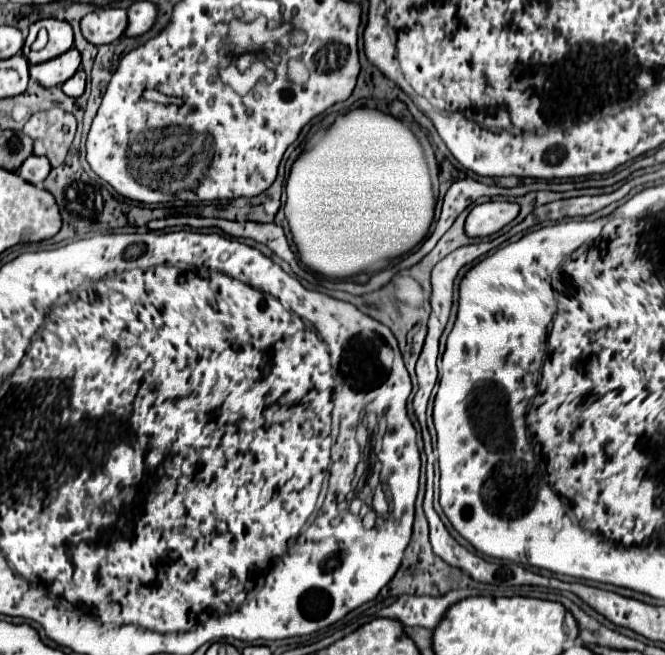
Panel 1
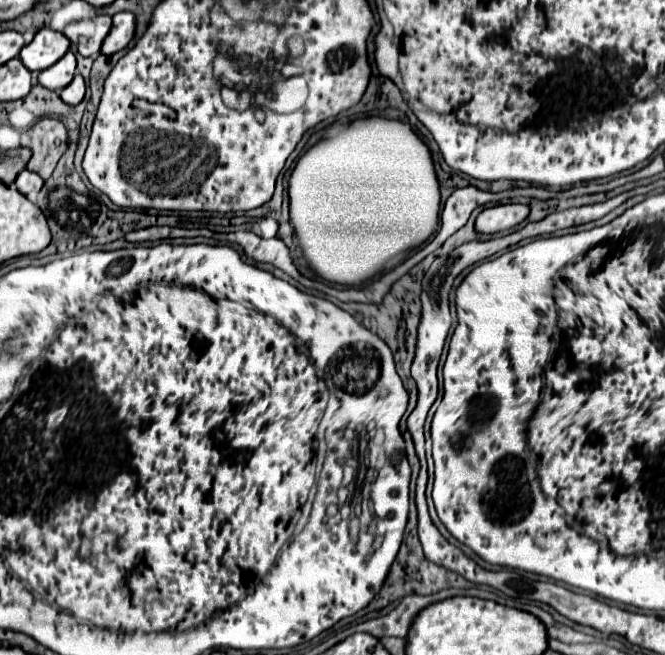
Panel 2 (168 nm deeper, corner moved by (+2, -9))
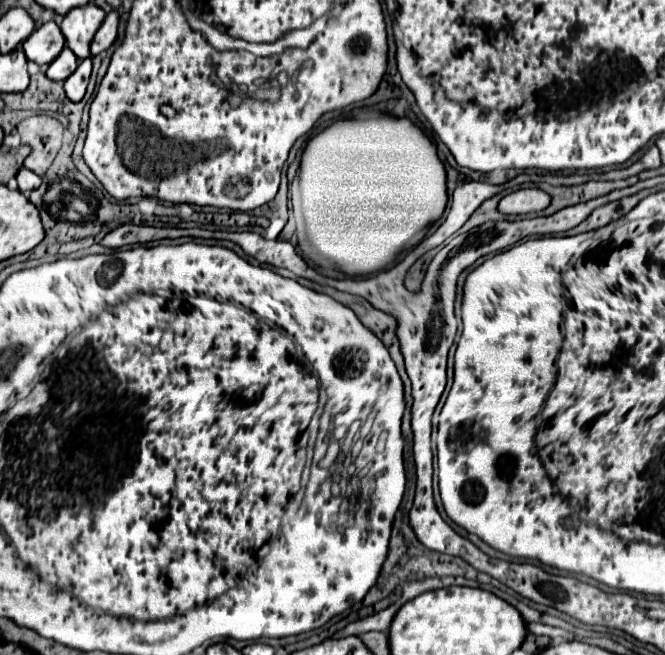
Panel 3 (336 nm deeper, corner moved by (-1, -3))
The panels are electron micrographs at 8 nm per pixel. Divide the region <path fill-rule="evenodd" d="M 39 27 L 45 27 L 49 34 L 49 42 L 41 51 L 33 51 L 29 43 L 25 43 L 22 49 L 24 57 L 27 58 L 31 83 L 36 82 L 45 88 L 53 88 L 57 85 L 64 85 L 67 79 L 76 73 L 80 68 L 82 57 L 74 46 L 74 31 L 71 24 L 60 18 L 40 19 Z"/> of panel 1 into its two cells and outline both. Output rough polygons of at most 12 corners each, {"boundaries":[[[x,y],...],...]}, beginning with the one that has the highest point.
{"boundaries":[[[44,18],[49,42],[41,51],[25,43],[22,53],[30,65],[50,61],[74,46],[70,23]],[[75,46],[50,61],[29,66],[31,83],[64,85],[80,68]]]}

